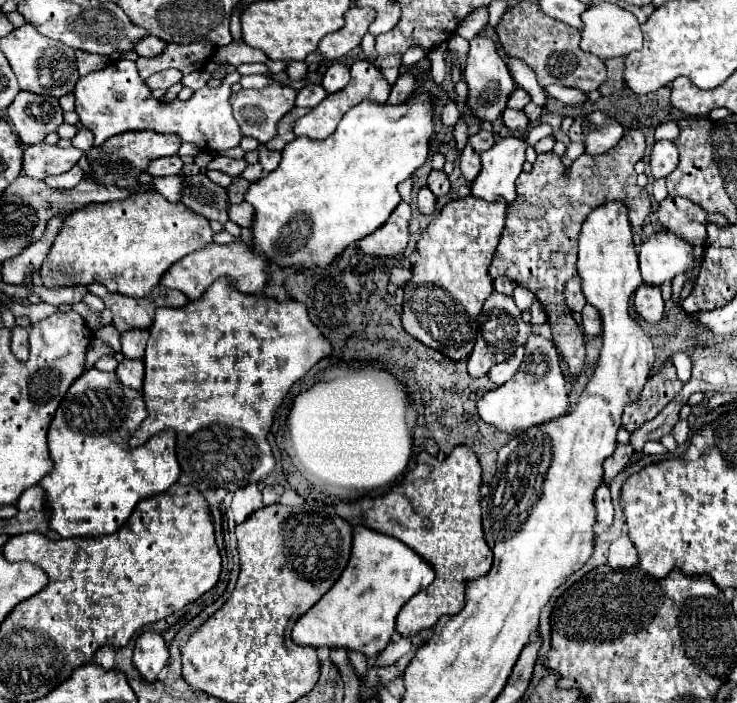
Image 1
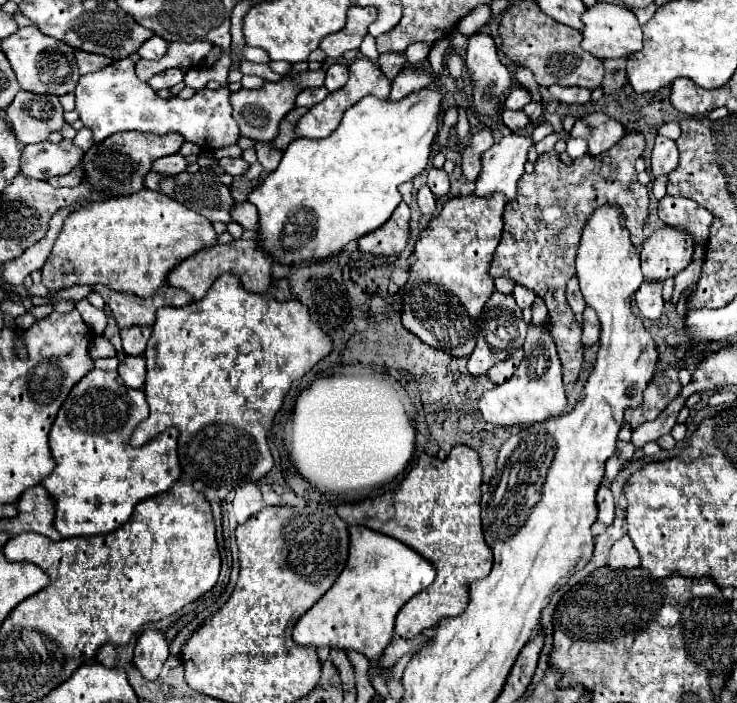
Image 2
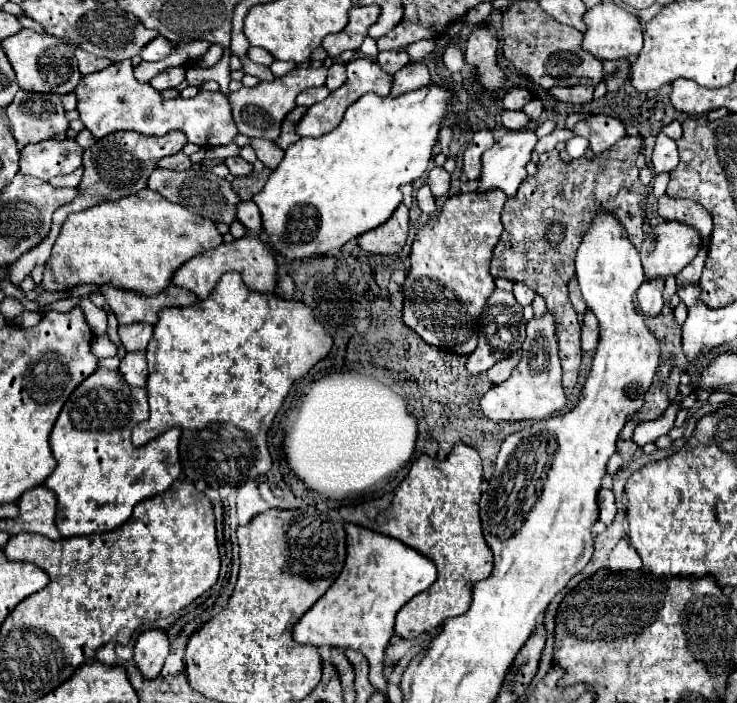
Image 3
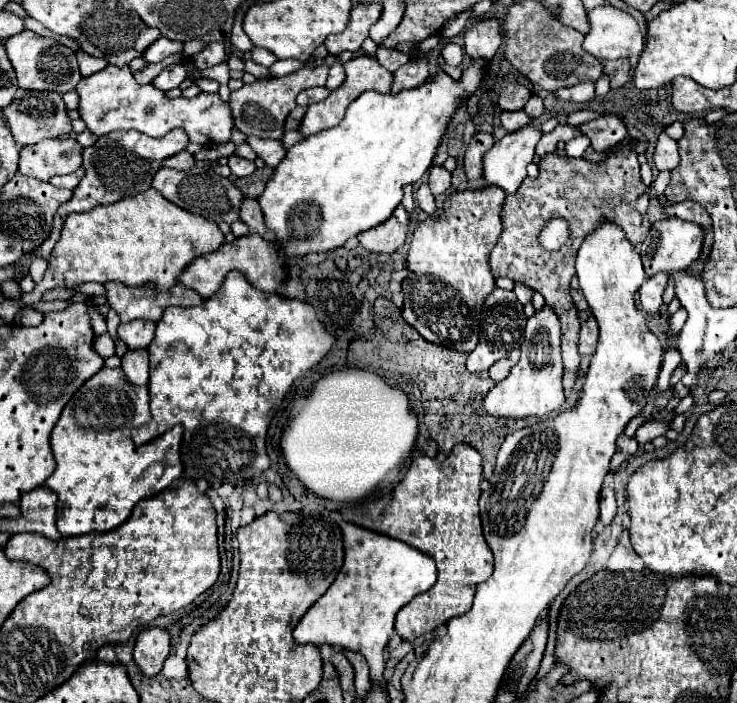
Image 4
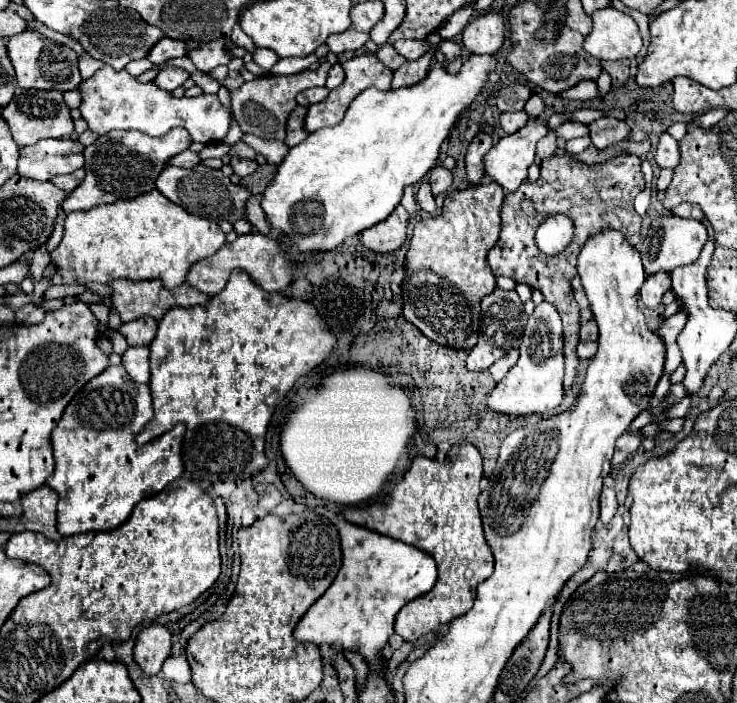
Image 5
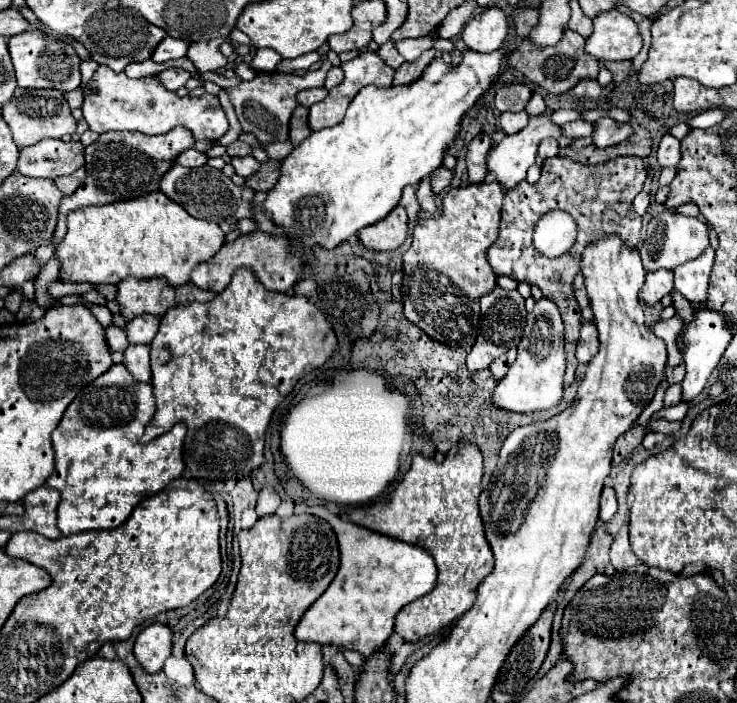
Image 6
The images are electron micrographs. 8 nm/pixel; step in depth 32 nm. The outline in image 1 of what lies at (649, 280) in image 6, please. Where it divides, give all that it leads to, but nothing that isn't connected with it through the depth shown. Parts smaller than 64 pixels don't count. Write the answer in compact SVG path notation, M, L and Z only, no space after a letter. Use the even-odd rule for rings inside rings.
M642 284L634 294L634 306L636 312L650 324L656 324L662 320L664 314L664 300L660 296L660 286L648 286Z

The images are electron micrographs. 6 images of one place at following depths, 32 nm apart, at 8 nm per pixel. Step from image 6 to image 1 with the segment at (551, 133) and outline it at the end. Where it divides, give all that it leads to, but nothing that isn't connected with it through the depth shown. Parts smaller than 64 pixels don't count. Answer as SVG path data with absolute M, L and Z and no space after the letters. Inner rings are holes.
M506 136L482 154L482 170L472 182L472 196L488 202L500 196L510 204L516 200L516 178L526 162L528 142L524 138Z

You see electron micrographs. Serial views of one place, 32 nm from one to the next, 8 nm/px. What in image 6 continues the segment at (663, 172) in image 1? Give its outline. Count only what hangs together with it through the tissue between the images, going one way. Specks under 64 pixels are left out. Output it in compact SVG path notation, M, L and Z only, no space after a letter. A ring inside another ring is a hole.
M664 134L656 152L660 166L676 166L680 162L680 140L672 134Z

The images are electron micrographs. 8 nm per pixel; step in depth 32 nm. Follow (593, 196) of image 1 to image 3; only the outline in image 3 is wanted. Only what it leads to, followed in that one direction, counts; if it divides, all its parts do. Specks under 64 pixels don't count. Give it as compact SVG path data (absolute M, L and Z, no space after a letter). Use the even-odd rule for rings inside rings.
M638 136L622 138L614 148L602 152L596 160L576 158L564 162L558 156L558 150L542 154L538 160L538 174L526 176L516 192L516 196L508 198L502 210L504 232L500 242L492 252L492 268L490 274L494 278L508 278L526 284L536 294L544 296L548 310L556 316L558 322L558 344L564 388L572 388L578 378L580 368L580 322L568 298L568 282L574 276L574 256L582 242L584 232L590 228L592 220L600 212L614 214L620 224L628 230L630 242L638 248L644 240L642 220L644 210L640 202L648 196L648 186L644 186L638 178L636 158L642 150L642 140ZM560 222L564 226L566 238L558 248L550 248L544 244L544 234L550 224Z

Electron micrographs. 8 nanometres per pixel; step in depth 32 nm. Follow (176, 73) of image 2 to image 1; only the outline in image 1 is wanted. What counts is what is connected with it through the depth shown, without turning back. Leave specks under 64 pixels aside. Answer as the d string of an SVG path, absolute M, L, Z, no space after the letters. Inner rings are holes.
M164 70L164 72L158 72L156 76L150 76L148 80L146 80L146 84L148 84L148 88L152 88L152 90L156 90L156 88L170 88L170 86L174 86L174 84L178 84L182 80L182 72L180 70Z

